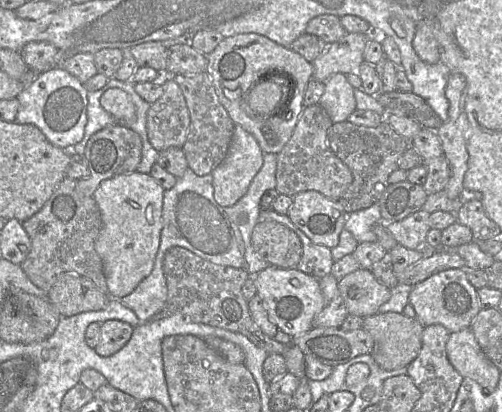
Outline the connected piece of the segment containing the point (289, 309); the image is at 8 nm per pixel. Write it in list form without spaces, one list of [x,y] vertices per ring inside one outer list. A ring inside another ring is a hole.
[[[268,266],[254,277],[257,294],[261,297],[269,319],[278,329],[297,337],[313,328],[313,321],[323,306],[319,279],[297,268]]]

